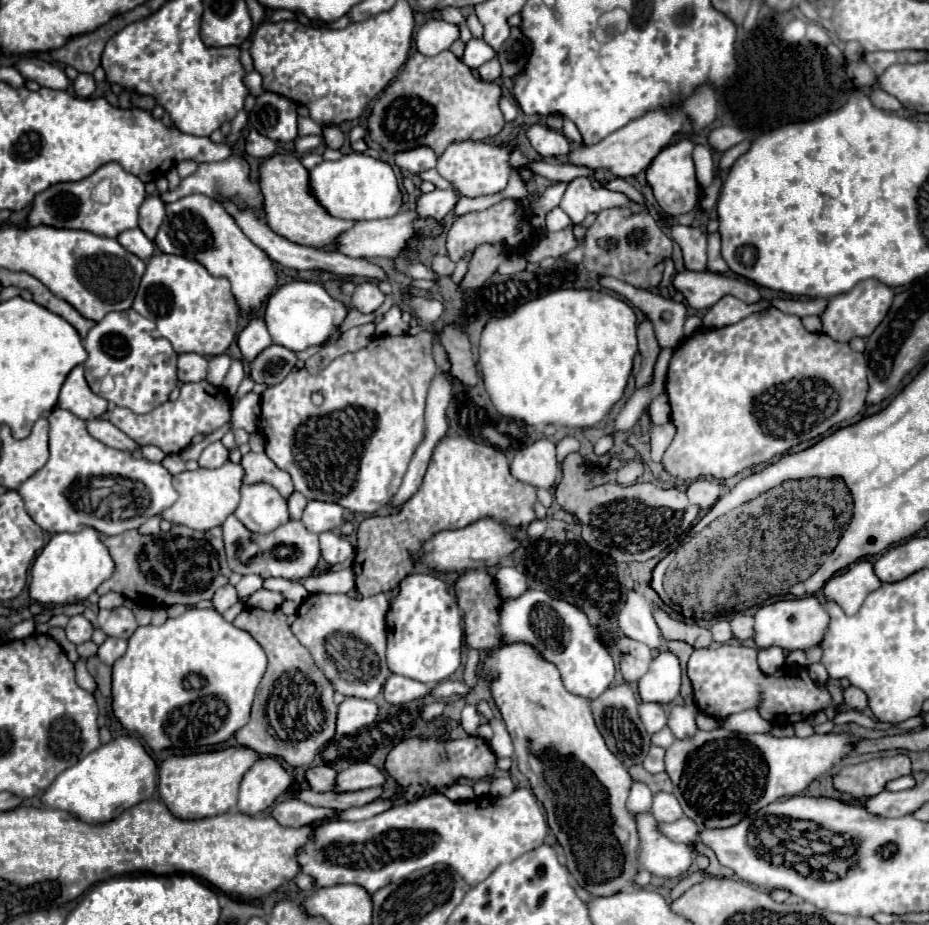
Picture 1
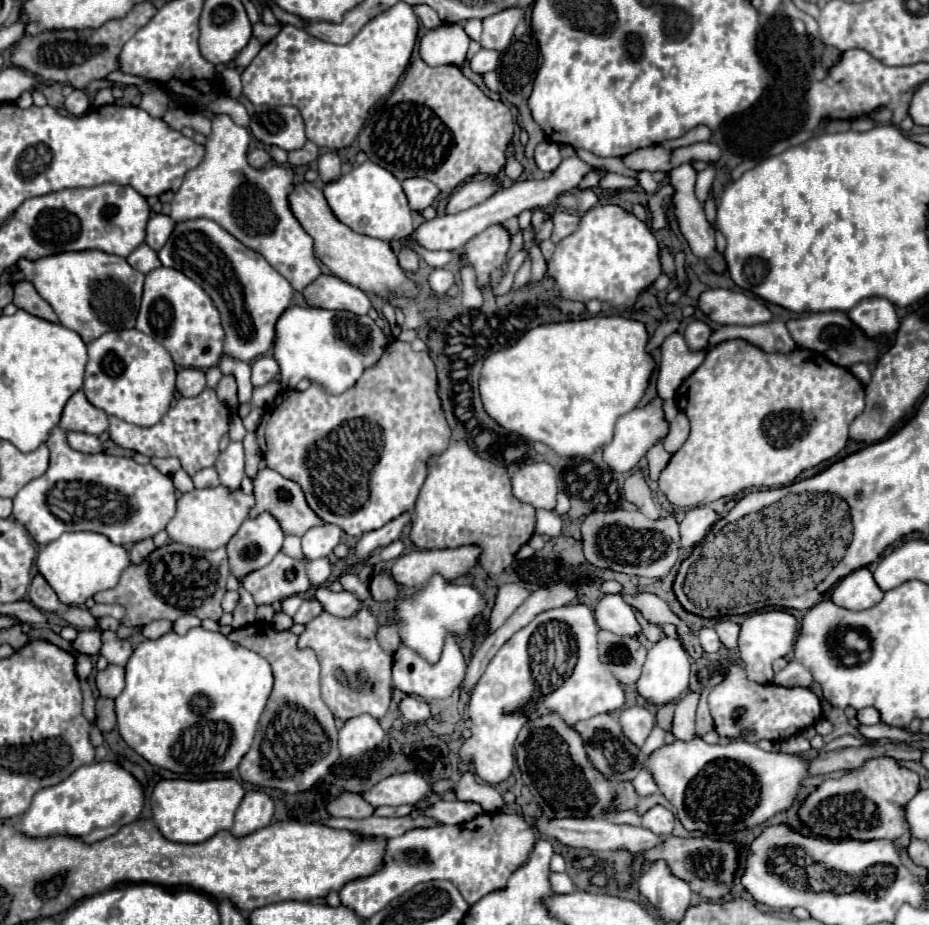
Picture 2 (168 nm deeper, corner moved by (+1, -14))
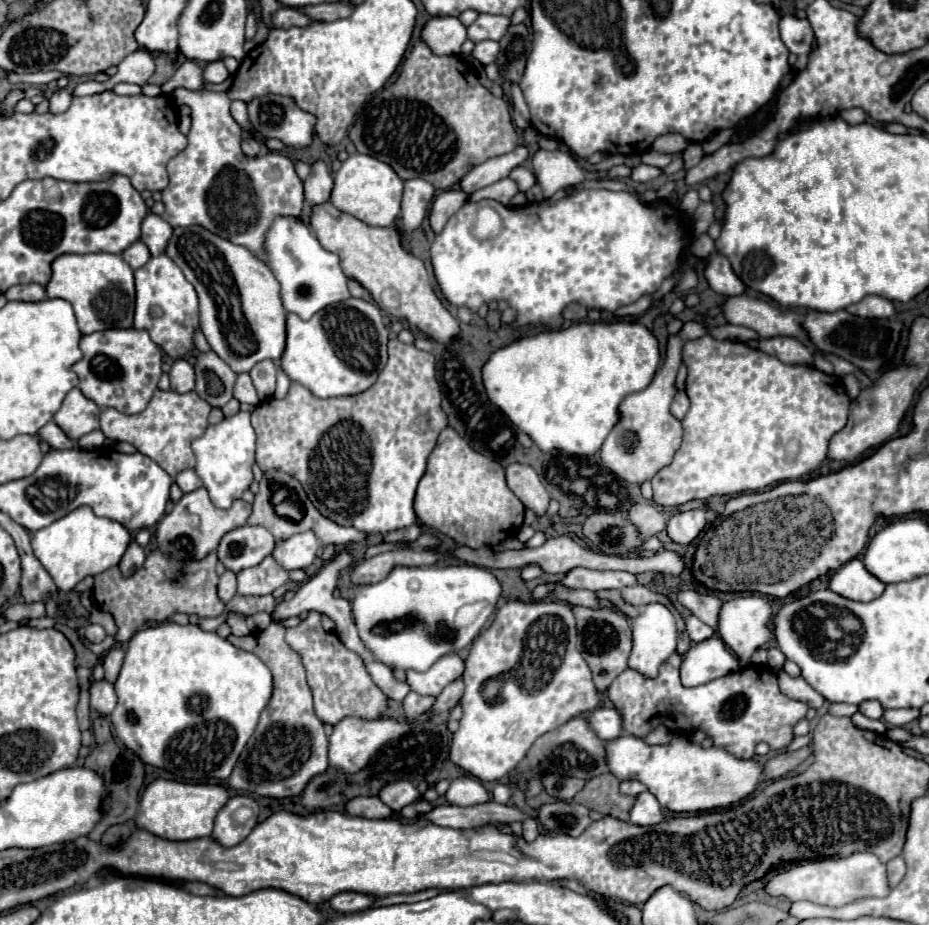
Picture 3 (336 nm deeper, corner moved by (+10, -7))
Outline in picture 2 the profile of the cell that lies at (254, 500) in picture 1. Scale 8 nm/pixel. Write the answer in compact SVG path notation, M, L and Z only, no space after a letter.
M263 512L255 520L247 518L243 522L239 532L227 544L229 570L239 584L245 574L259 570L275 558L283 546L283 538L285 534L281 526L269 512Z

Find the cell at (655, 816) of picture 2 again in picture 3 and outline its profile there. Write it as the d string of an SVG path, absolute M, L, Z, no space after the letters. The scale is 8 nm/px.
M648 791L640 793L634 807L632 807L632 813L630 813L630 823L634 825L656 825L664 821L662 817L662 811L660 811L660 803L656 803L656 797Z

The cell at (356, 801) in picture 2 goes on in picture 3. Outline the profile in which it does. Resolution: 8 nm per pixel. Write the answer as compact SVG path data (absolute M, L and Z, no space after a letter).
M354 797L346 801L346 813L366 819L386 819L392 815L392 809L380 803L380 797Z

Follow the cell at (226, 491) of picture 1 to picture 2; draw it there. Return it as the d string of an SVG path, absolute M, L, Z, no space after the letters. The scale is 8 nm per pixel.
M223 486L191 490L177 500L177 514L167 526L167 534L173 542L181 542L189 548L199 550L217 550L229 542L233 534L237 534L241 522L249 516L255 498L239 492L229 492Z

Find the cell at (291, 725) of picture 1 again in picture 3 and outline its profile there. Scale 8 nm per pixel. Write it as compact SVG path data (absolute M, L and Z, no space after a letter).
M270 623L264 631L250 633L244 637L228 635L228 641L244 651L258 655L274 675L274 691L264 707L256 731L246 743L240 759L228 779L232 789L250 791L266 797L294 797L300 795L306 783L326 771L328 767L328 737L324 723L316 717L312 705L312 691L306 683L306 671L300 655L286 643L284 627Z

